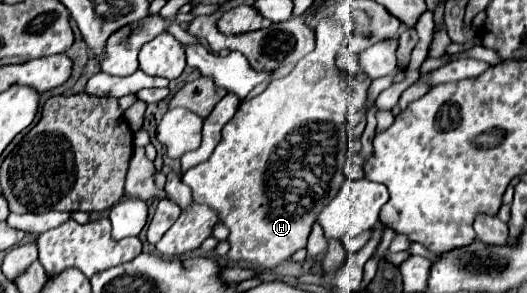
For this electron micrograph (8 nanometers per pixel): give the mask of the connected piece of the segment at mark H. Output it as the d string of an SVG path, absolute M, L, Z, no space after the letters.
M321 20L315 28L315 50L307 54L283 78L271 80L255 98L241 100L237 114L223 126L221 142L207 162L189 168L183 182L193 190L193 198L219 212L221 222L229 228L231 250L229 264L249 262L259 268L273 268L287 260L295 250L307 244L311 226L319 208L325 208L345 182L349 126L347 126L347 82L339 80L335 56L349 30L341 22Z

